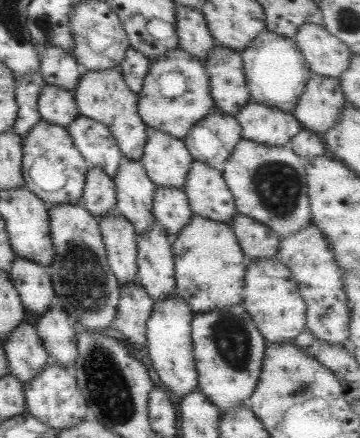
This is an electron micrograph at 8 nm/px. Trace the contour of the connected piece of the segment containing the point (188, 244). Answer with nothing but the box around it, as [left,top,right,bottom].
[171,213,248,315]

